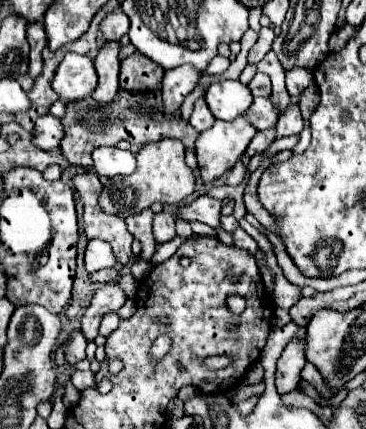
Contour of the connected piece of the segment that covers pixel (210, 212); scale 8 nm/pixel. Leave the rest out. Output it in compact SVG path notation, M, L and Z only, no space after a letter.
M199 196L197 200L193 200L191 204L183 206L177 212L177 218L183 218L187 222L191 220L199 220L203 224L209 224L213 228L219 226L219 218L221 218L221 202L209 196Z

